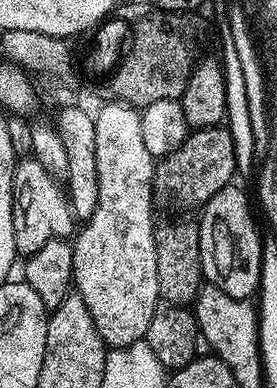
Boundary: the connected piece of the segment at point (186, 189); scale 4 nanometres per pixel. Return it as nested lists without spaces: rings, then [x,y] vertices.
[[[227,126],[215,128],[198,128],[189,131],[188,137],[178,150],[163,157],[158,164],[158,176],[164,179],[164,184],[176,196],[196,206],[203,205],[205,200],[214,198],[218,190],[229,187],[232,178],[237,175],[234,141]]]

